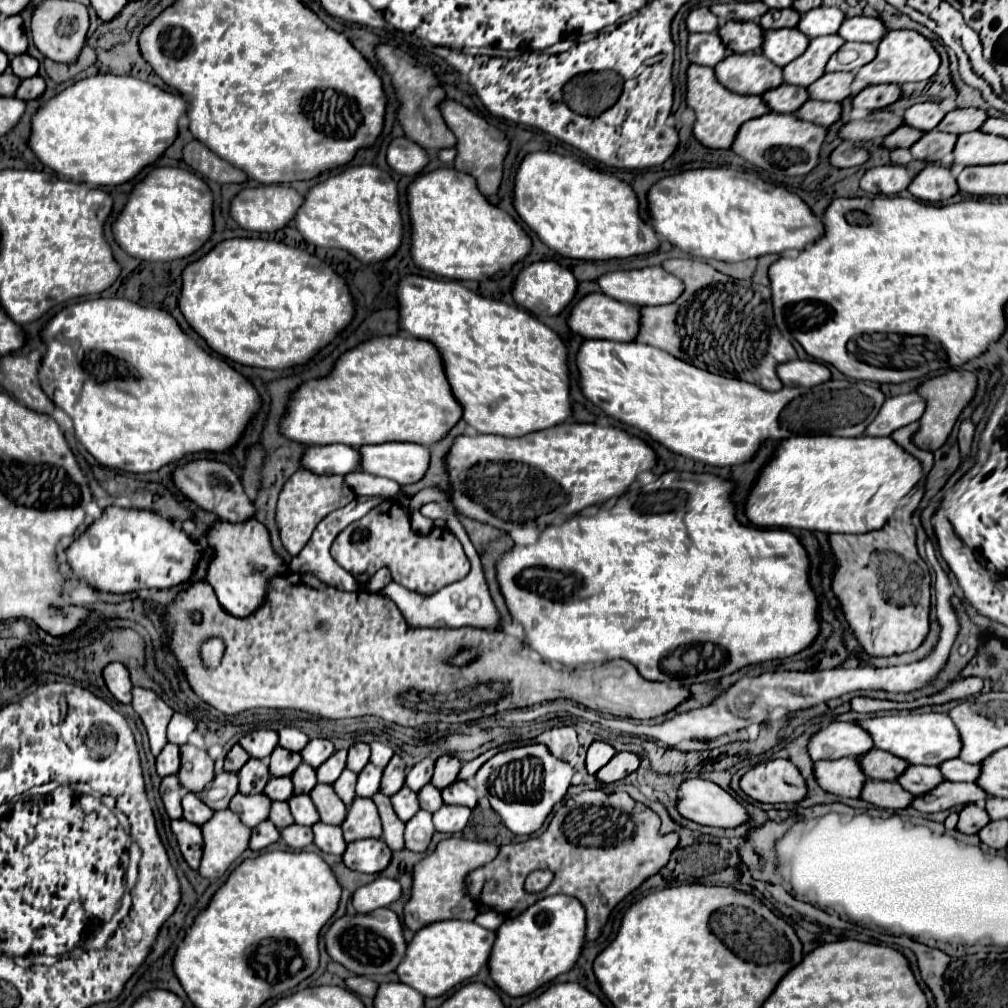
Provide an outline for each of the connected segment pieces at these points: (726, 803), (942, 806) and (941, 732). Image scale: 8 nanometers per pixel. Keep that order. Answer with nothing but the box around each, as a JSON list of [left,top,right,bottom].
[[679,778,749,828],[911,782,989,812],[861,712,961,766]]

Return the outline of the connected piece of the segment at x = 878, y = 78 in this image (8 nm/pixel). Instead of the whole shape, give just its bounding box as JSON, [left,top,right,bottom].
[853,30,939,96]

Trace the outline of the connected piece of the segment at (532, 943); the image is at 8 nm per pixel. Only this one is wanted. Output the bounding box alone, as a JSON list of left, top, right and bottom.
[489,896,585,996]

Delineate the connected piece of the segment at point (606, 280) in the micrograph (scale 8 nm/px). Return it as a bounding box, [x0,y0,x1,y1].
[597,266,685,306]

